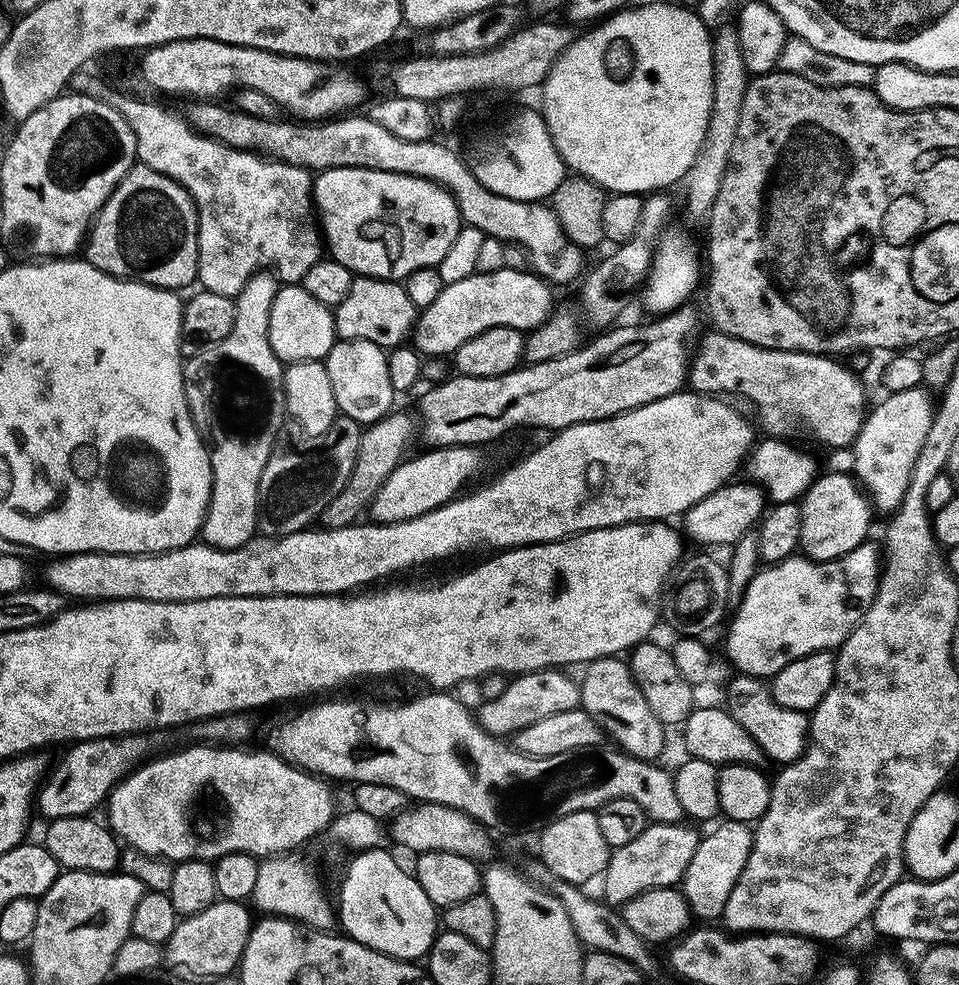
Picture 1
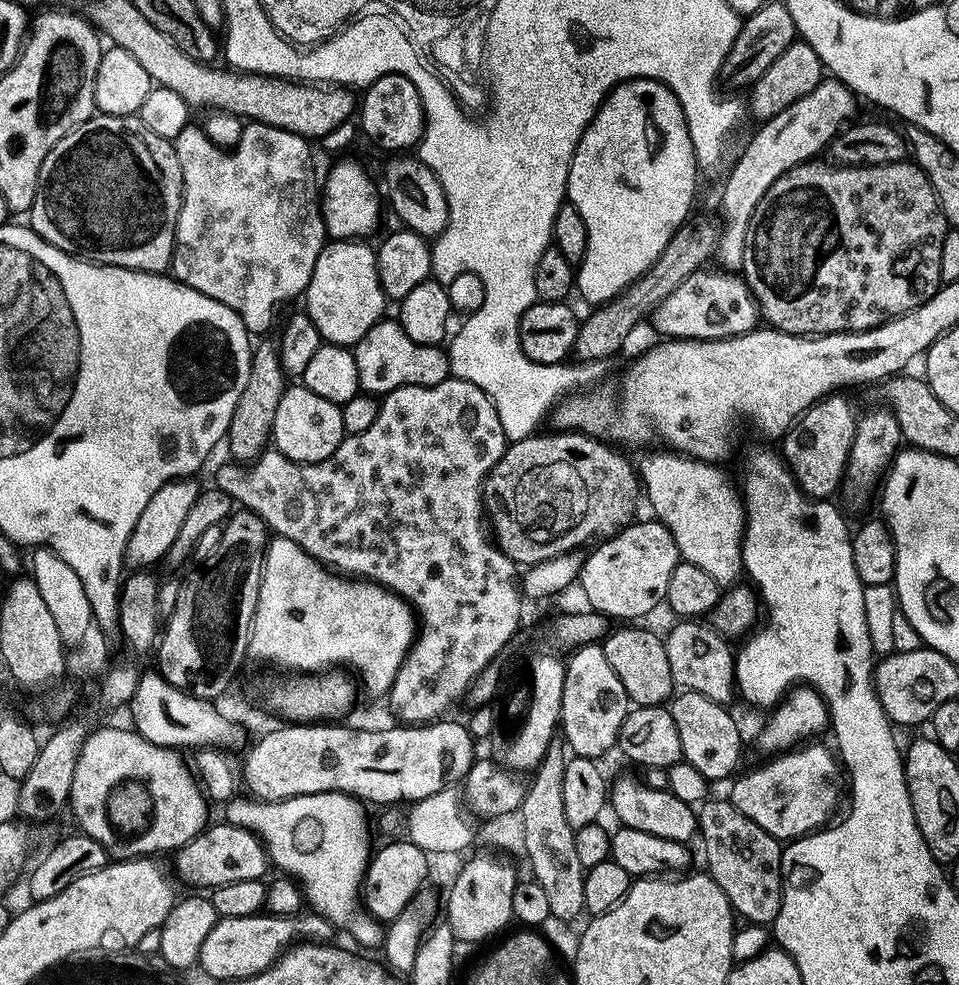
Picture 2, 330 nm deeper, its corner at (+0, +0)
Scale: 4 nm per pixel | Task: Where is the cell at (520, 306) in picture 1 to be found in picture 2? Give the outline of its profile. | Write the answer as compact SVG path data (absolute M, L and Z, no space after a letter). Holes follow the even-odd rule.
M701 270L690 277L670 298L656 307L654 321L661 337L678 340L729 340L757 331L762 317L756 299L747 283L736 274L711 276L708 270Z

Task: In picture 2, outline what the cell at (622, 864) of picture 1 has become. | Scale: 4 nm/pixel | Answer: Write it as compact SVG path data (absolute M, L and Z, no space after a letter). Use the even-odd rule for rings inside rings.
M818 743L777 755L769 759L772 760L769 764L754 769L749 776L741 775L735 781L737 784L730 793L732 804L746 814L750 822L758 822L758 826L775 840L791 842L823 829L840 804L841 761L831 747L823 748Z

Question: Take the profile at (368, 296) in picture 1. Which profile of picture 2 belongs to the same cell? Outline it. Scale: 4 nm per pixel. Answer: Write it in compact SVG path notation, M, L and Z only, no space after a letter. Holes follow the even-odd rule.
M395 319L381 320L354 351L360 391L375 398L383 398L399 388L433 388L450 379L449 353L443 347L431 348L414 342Z

